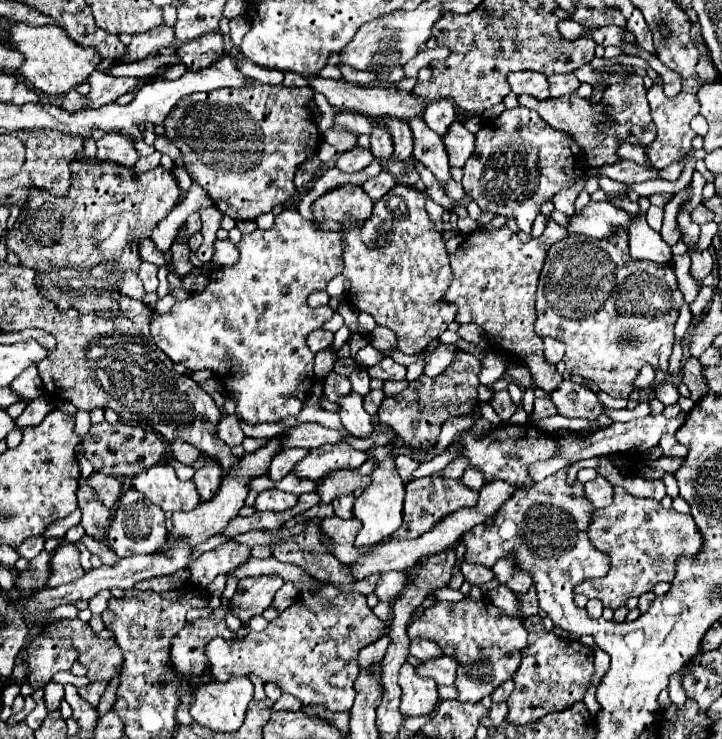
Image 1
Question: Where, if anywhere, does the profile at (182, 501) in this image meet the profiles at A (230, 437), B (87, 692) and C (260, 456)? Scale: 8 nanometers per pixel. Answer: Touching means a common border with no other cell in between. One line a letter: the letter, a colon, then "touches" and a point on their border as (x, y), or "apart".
A: apart
B: apart
C: touches (188, 510)

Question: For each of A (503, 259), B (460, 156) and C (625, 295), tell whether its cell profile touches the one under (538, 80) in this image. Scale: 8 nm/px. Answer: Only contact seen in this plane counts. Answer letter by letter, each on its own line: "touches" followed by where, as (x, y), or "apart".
A: apart
B: apart
C: apart

